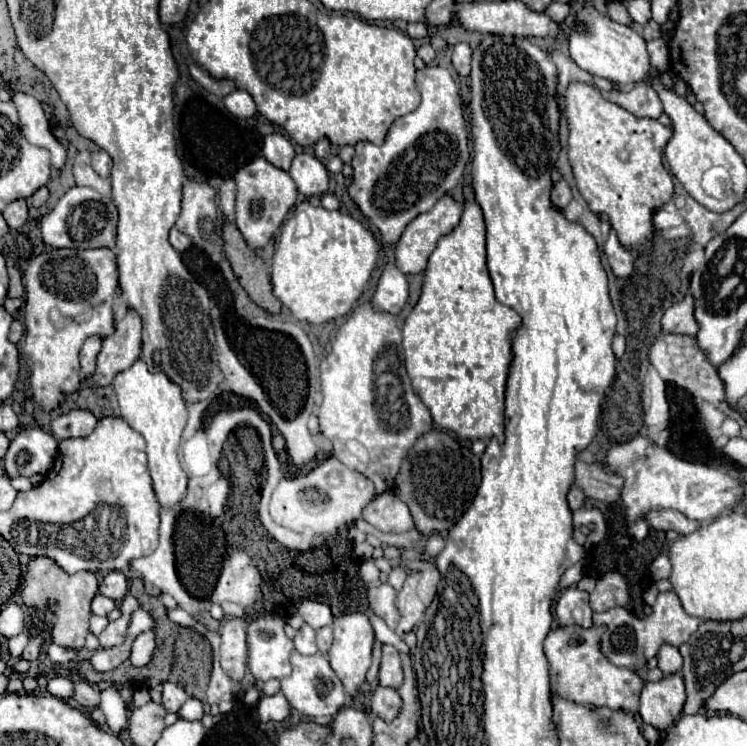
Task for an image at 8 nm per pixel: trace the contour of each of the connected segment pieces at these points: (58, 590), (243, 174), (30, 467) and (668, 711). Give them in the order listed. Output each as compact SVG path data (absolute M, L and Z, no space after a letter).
M35 556L31 558L27 566L25 576L25 588L23 588L23 600L27 606L37 608L39 612L45 610L45 604L49 598L53 598L59 604L57 614L53 616L53 630L51 640L59 646L71 646L71 648L83 648L85 638L89 634L89 618L91 618L91 602L97 594L97 578L93 572L77 572L67 574L55 560L47 556Z
M255 158L253 162L249 162L249 166L243 166L235 174L235 184L237 184L237 218L235 218L237 228L251 248L265 248L267 242L281 228L291 206L295 204L297 186L287 172L275 168L265 158Z
M25 428L13 440L5 454L5 472L9 478L47 474L57 456L57 438L45 428Z
M671 674L659 682L645 682L641 690L639 714L645 724L665 730L681 714L685 702L685 686L679 674Z

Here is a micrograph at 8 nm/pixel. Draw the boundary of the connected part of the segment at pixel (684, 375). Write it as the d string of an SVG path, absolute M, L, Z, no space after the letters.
M659 334L657 340L651 344L649 360L657 368L657 372L661 374L661 378L665 382L675 384L675 386L687 390L689 394L693 394L693 396L697 396L697 398L713 404L721 412L729 412L729 406L725 402L723 382L721 382L717 370L701 354L695 338L691 338L691 336L679 336L679 334Z

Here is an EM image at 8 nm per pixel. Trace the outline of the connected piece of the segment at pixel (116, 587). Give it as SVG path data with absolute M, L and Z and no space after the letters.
M113 570L113 572L105 574L105 578L101 582L101 594L119 602L127 594L127 578L123 576L123 572Z

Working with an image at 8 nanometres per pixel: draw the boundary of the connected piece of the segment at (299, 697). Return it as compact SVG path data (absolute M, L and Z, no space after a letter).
M299 652L291 654L293 674L285 680L281 680L281 690L287 696L289 704L301 712L307 718L331 718L337 714L337 710L345 704L345 692L341 680L333 674L327 658L323 654L315 656L303 656Z

